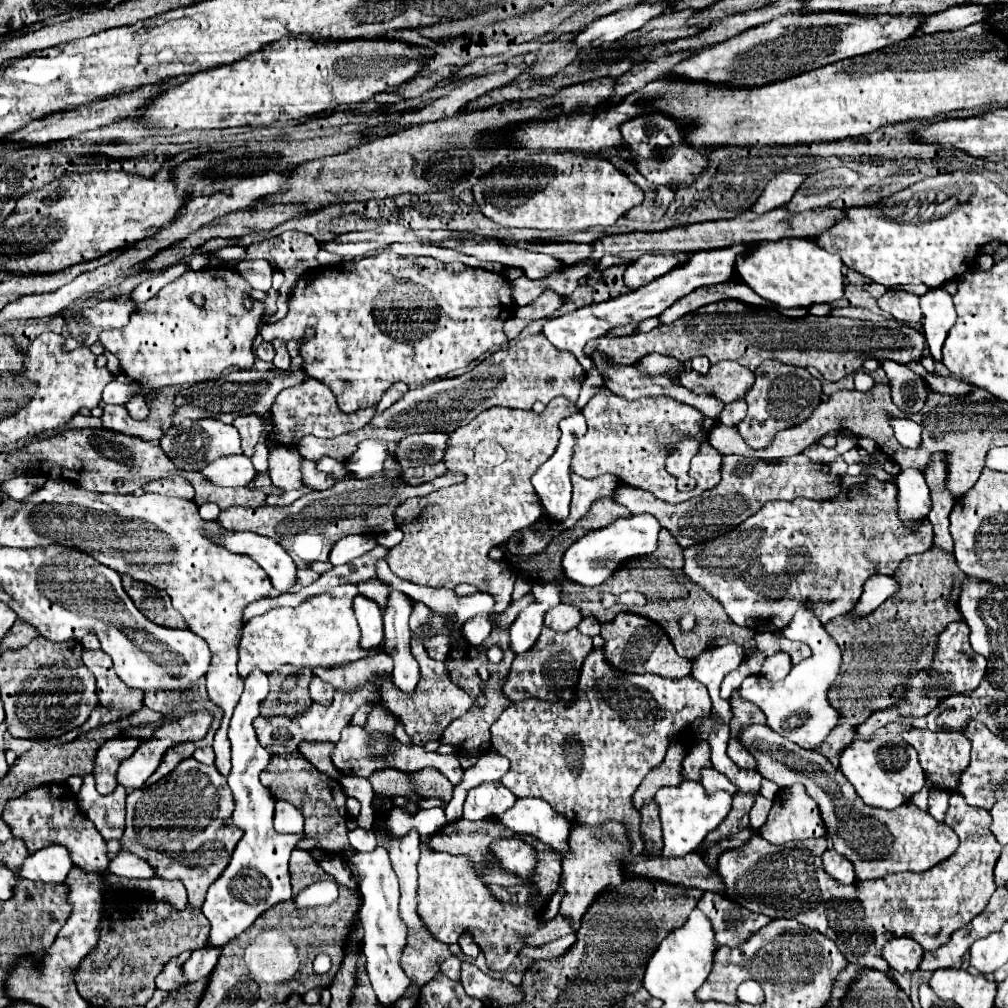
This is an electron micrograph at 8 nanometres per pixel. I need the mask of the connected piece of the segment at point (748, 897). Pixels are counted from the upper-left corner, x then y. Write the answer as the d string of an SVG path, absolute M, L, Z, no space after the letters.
M952 793L944 823L952 827L954 833L962 833L962 843L952 857L922 873L896 873L858 885L836 883L836 879L830 879L824 871L824 837L772 845L760 835L754 835L744 847L720 855L718 875L724 881L722 895L770 919L798 919L806 927L832 939L850 963L888 973L888 965L882 959L886 941L910 937L922 943L926 951L936 951L936 947L948 943L954 931L966 927L984 911L996 891L992 867L1002 849L988 829L990 821L988 811L968 807L960 793Z

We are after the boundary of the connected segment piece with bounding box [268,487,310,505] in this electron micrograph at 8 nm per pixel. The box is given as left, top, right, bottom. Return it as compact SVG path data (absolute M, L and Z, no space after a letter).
M302 487L298 491L290 491L290 493L280 493L280 495L268 495L268 505L290 505L294 499L306 495L310 489Z

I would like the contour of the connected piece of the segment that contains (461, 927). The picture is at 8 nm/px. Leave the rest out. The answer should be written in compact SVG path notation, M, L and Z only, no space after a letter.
M422 843L422 857L418 861L418 907L424 927L432 937L440 943L458 943L458 939L468 933L474 943L486 955L486 965L492 971L506 971L518 951L526 945L540 947L548 941L574 933L570 923L560 915L546 925L540 925L542 909L534 909L528 905L504 905L494 895L490 895L488 887L482 883L480 873L472 867L466 857L434 853Z

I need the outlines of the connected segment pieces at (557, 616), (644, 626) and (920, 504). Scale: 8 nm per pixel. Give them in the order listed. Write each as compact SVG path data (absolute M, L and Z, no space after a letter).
M560 603L558 607L554 607L554 609L550 609L546 613L544 625L550 627L550 629L554 629L554 631L562 631L564 633L564 631L574 629L580 621L582 621L582 615L580 615L580 611L574 605Z
M620 613L612 623L602 625L600 635L604 639L604 647L602 647L604 659L608 659L608 663L612 663L612 667L616 667L616 671L654 673L654 675L660 675L666 679L682 679L682 677L690 675L692 661L682 659L674 651L670 639L664 635L664 629L644 617Z
M900 471L896 477L898 487L898 519L908 525L910 531L918 531L924 519L928 519L928 511L932 507L930 501L930 489L924 481L922 471Z

